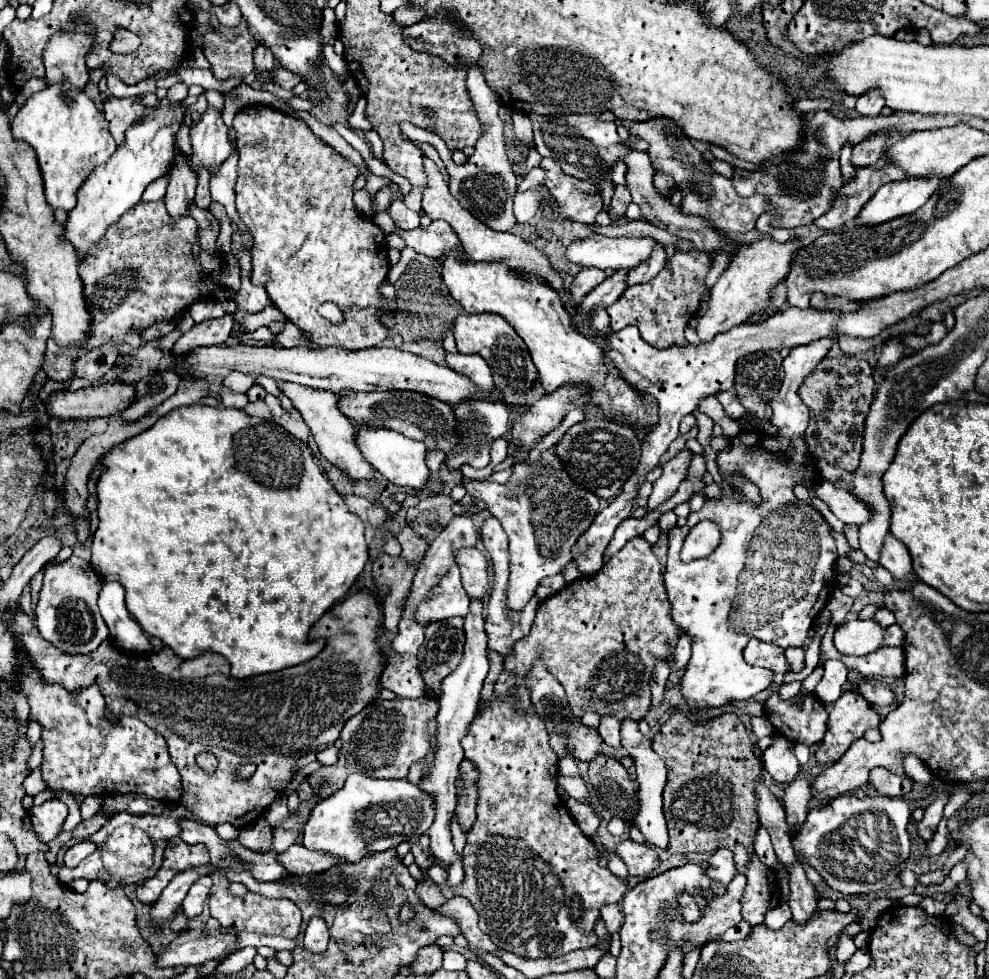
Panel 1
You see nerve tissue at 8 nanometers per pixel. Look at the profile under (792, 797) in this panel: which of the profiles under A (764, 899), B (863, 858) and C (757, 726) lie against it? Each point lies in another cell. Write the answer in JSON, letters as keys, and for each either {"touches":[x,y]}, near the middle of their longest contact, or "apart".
{"A":"apart","B":{"touches":[801,823]},"C":"apart"}

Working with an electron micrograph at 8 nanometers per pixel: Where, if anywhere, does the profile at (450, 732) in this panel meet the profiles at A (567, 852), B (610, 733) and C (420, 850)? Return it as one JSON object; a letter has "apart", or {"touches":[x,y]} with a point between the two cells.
{"A":{"touches":[467,732]},"B":"apart","C":{"touches":[429,845]}}

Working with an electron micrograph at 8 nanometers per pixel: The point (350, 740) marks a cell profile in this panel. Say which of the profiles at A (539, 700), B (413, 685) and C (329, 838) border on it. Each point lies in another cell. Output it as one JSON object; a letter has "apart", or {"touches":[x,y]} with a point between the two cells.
{"A":"apart","B":{"touches":[411,698]},"C":{"touches":[374,777]}}

